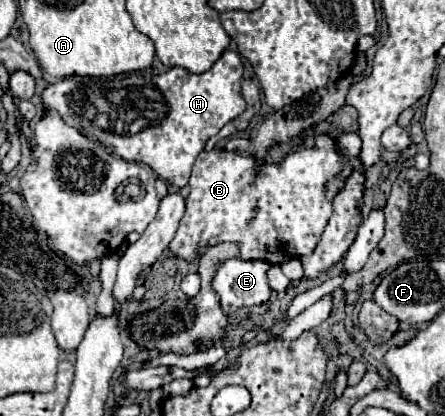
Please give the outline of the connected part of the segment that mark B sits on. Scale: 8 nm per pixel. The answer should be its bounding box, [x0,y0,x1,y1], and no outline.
[169,133,347,263]

